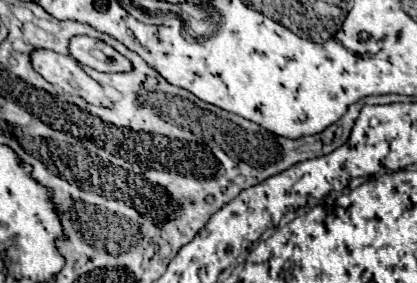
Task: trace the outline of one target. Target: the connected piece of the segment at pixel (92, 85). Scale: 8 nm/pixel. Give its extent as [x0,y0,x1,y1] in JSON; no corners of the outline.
[32,50,112,108]

